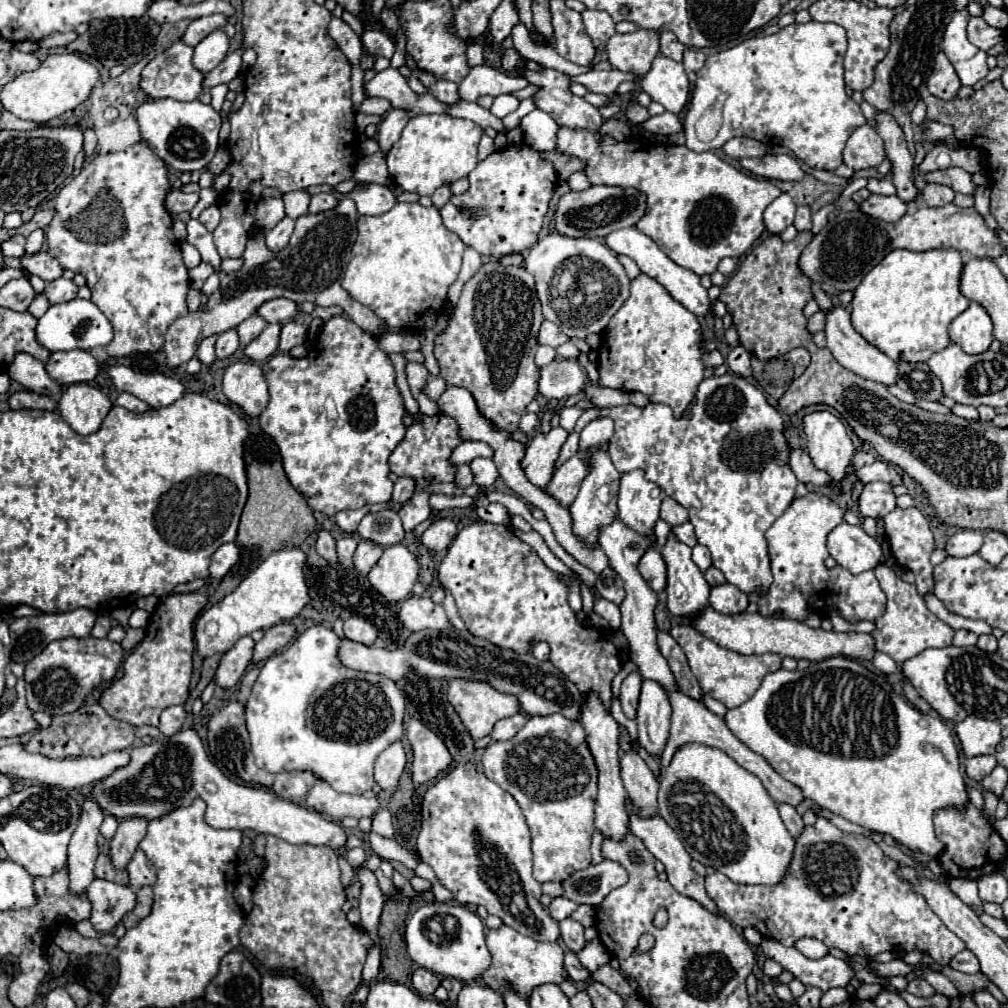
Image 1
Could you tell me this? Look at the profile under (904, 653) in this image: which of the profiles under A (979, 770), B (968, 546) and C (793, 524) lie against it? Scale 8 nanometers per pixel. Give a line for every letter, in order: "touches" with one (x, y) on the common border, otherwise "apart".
A: apart
B: apart
C: touches (883, 592)

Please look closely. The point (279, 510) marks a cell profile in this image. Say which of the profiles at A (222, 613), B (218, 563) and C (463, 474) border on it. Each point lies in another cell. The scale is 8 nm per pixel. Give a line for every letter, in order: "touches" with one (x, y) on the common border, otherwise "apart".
A: touches (270, 554)
B: touches (238, 549)
C: apart

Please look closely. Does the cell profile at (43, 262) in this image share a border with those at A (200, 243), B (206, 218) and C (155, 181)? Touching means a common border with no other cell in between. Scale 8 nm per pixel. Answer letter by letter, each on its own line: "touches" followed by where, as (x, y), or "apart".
A: apart
B: apart
C: touches (56, 259)

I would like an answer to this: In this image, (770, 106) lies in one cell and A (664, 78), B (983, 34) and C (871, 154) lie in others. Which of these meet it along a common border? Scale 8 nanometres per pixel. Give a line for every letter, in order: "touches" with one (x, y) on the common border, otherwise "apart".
A: touches (688, 100)
B: apart
C: touches (848, 138)

